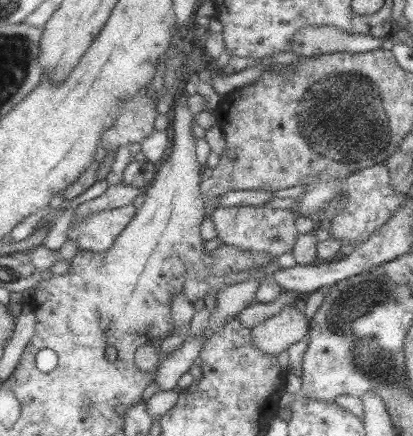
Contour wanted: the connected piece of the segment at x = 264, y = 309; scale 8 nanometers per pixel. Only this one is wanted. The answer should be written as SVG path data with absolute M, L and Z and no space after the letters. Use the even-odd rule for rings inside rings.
M282 291L272 302L256 303L246 305L237 315L237 320L246 328L254 328L264 319L274 316L284 305L294 305L294 302L301 303L305 295L290 291Z

